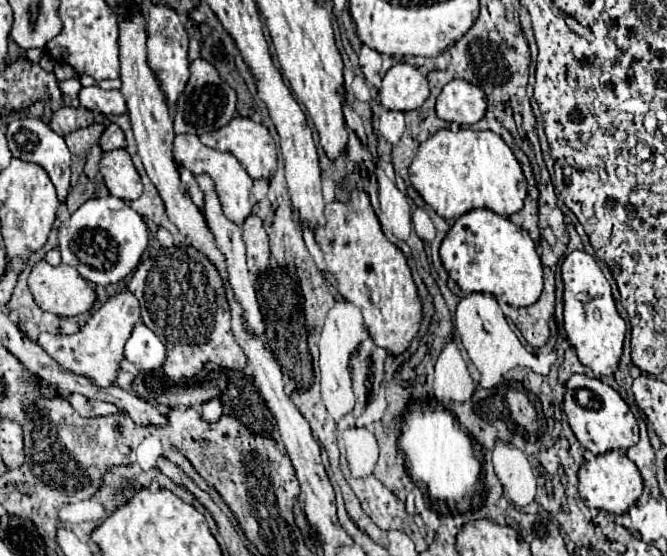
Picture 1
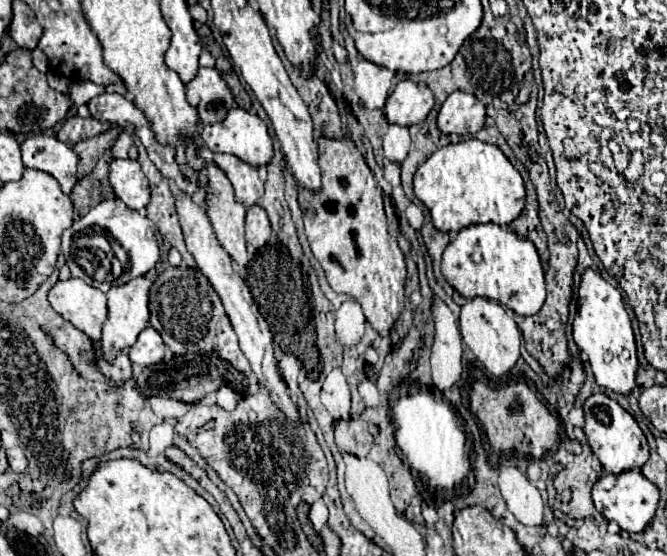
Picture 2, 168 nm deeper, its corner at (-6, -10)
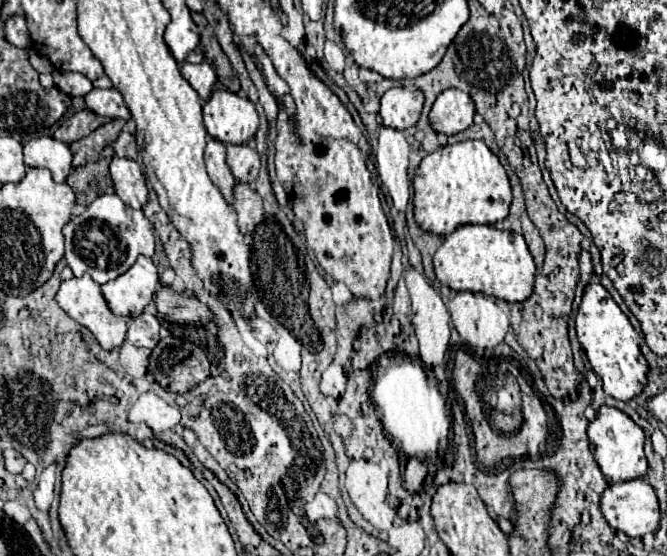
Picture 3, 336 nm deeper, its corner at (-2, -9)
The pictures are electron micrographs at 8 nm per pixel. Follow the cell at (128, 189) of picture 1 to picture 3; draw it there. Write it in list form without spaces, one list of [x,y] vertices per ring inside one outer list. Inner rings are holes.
[[[114,157],[110,163],[110,177],[116,195],[132,209],[142,209],[142,205],[148,201],[148,189],[138,161]]]

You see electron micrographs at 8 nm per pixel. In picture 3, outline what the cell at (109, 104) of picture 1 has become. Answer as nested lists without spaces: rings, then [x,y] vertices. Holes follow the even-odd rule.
[[[92,89],[84,97],[88,109],[92,109],[100,117],[110,117],[110,119],[130,119],[130,111],[124,105],[122,95],[116,89]]]

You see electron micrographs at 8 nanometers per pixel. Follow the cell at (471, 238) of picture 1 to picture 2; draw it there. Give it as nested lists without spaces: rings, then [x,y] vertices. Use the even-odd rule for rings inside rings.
[[[472,224],[462,228],[442,254],[442,274],[460,296],[492,298],[524,316],[536,314],[546,298],[544,270],[536,246],[532,246],[528,238],[516,236],[508,226]]]

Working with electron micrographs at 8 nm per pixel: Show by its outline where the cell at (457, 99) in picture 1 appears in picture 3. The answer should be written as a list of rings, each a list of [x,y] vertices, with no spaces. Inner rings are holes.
[[[446,89],[438,95],[430,111],[430,125],[436,133],[454,135],[472,125],[476,107],[468,93],[460,89]]]

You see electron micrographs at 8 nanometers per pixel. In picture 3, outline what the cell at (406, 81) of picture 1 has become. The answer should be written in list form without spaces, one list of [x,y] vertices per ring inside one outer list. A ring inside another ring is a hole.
[[[392,87],[380,99],[380,117],[386,127],[408,129],[420,119],[424,105],[424,93],[420,89]]]

